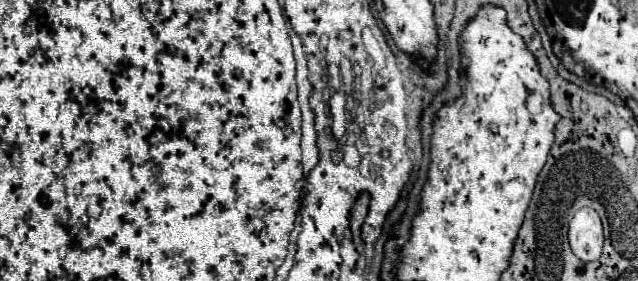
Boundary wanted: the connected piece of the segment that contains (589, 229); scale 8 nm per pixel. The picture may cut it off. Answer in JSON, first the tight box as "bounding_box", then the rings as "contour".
{"bounding_box":[569,207,603,261],"contour":[[[583,207],[569,225],[571,251],[583,261],[597,261],[603,249],[603,225],[595,209]]]}

